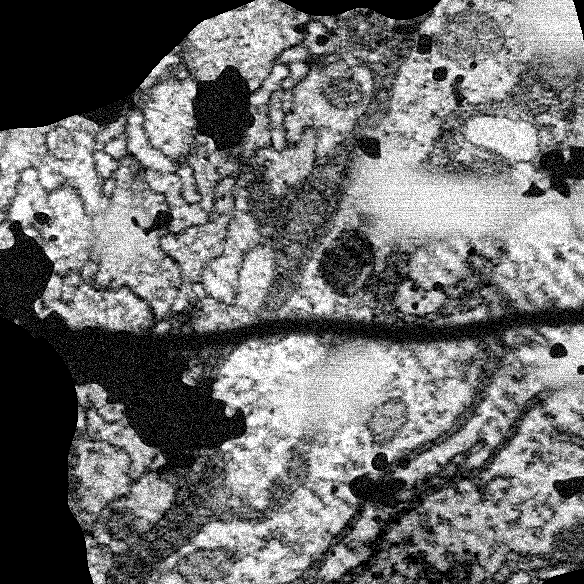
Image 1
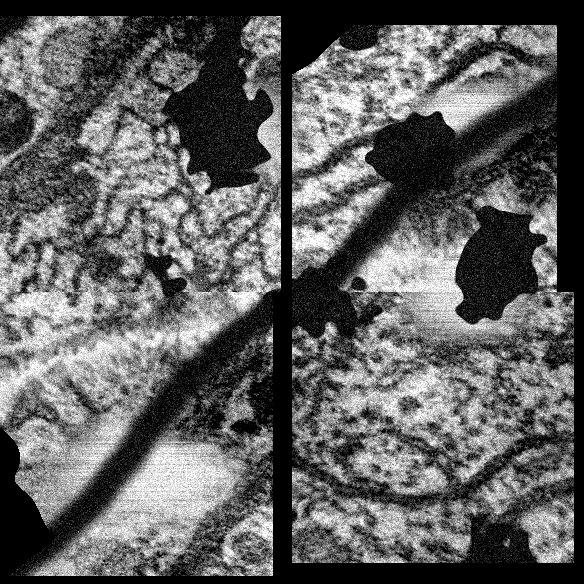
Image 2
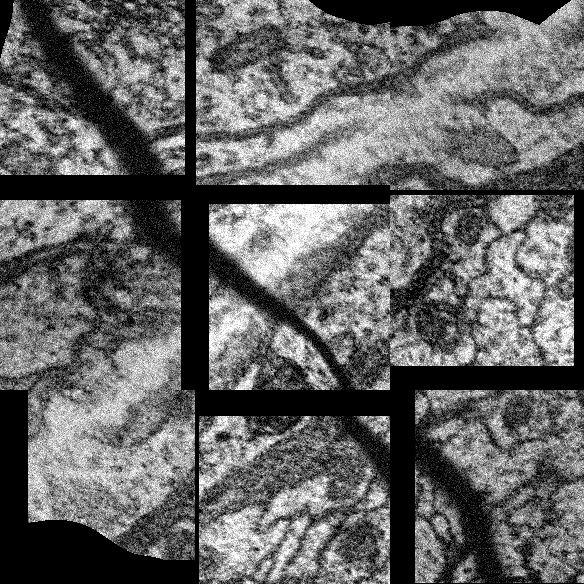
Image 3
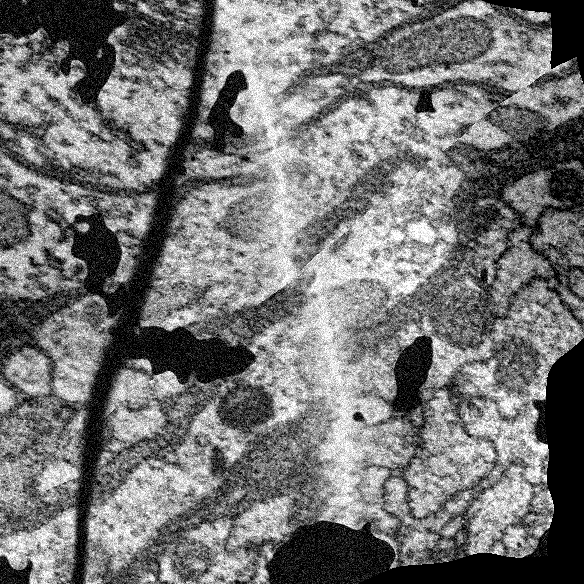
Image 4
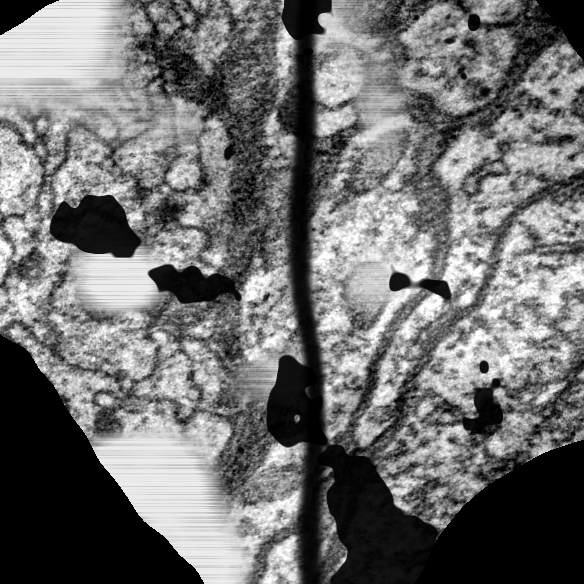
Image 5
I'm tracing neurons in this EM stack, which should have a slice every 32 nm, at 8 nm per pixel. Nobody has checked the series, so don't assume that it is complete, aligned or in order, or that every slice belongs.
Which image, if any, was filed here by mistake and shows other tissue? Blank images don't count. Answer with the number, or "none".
none

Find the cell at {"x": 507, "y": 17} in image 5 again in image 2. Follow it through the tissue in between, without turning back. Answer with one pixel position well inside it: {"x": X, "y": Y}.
{"x": 61, "y": 399}

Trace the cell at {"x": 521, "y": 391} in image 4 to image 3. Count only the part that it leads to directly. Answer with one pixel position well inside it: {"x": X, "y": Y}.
{"x": 505, "y": 356}

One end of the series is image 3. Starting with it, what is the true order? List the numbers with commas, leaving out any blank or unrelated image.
3, 2, 1, 5, 4

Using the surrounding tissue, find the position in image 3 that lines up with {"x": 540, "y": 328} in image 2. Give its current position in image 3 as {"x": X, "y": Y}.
{"x": 223, "y": 28}

